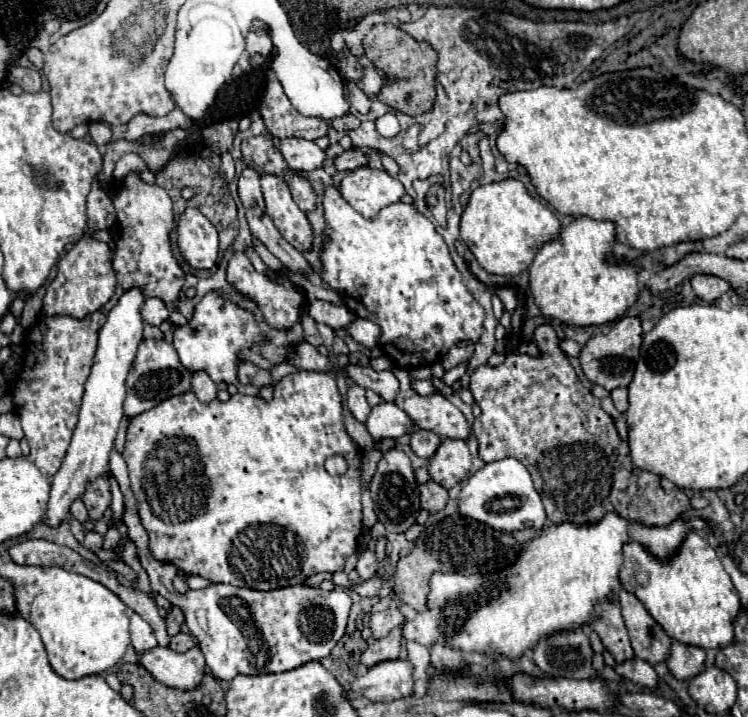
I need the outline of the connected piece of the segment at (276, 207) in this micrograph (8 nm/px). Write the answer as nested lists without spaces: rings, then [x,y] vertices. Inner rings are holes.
[[[263,174],[261,190],[267,204],[267,214],[273,218],[283,238],[297,250],[307,250],[313,234],[305,212],[295,204],[285,180],[275,174]]]

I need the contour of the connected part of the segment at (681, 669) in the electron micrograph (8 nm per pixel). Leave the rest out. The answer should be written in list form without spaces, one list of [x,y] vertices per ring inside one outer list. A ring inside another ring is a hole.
[[[681,642],[671,644],[671,658],[667,660],[669,672],[677,680],[689,680],[703,670],[705,664],[705,650]]]

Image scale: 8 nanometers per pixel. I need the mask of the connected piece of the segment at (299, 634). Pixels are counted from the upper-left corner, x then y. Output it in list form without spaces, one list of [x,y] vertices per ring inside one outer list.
[[[117,450],[109,456],[111,474],[117,478],[123,492],[125,510],[123,522],[131,542],[137,546],[137,556],[143,570],[149,574],[151,586],[173,606],[179,606],[185,614],[185,624],[191,636],[197,640],[205,662],[215,678],[231,682],[239,674],[277,674],[295,670],[307,662],[323,660],[331,654],[335,644],[341,640],[347,628],[347,616],[351,608],[351,598],[345,590],[335,588],[323,592],[313,586],[287,586],[279,590],[249,590],[229,584],[211,584],[203,590],[189,590],[187,594],[177,594],[173,590],[175,566],[155,560],[149,552],[149,538],[141,526],[137,514],[137,502],[129,488],[127,464]]]

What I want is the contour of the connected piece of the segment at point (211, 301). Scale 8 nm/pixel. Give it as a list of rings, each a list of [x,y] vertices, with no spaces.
[[[213,290],[207,292],[203,300],[195,306],[193,318],[185,326],[175,328],[173,346],[181,358],[181,364],[189,372],[203,370],[215,384],[237,384],[237,364],[241,362],[241,350],[253,348],[263,340],[265,334],[259,328],[255,316],[247,308],[225,300],[219,290]]]

